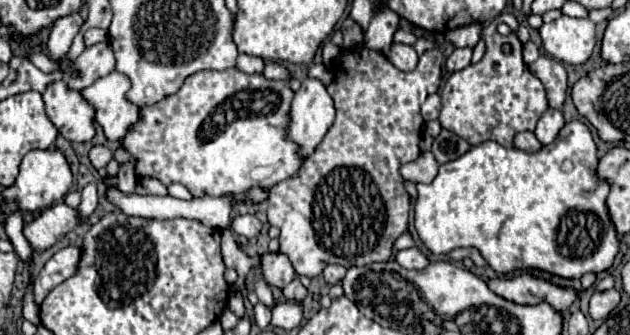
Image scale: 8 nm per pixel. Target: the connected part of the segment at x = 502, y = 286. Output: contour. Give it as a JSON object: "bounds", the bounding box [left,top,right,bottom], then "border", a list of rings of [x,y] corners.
{"bounds":[488,272,576,312],"border":[[[528,272],[514,278],[494,278],[488,286],[502,298],[512,300],[516,304],[538,304],[550,302],[558,312],[568,312],[572,302],[576,300],[574,288],[560,288],[544,278],[532,276]]]}

